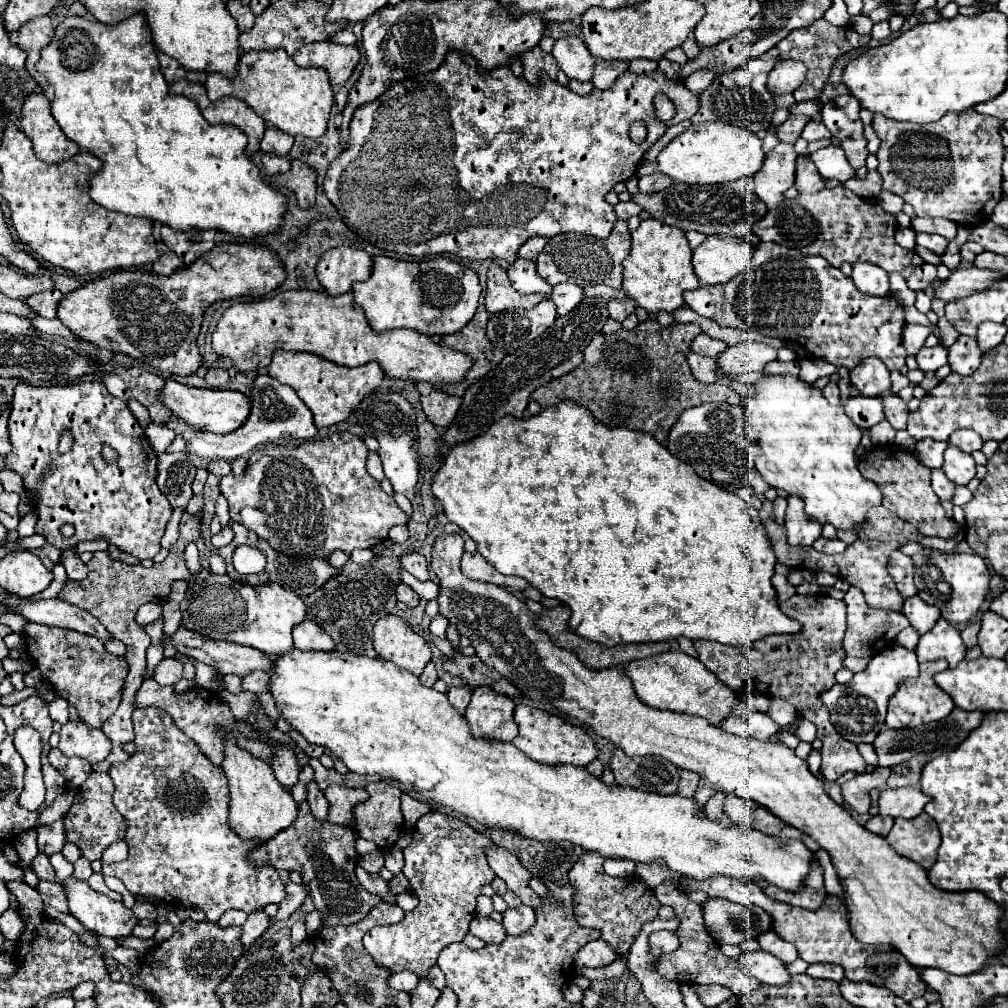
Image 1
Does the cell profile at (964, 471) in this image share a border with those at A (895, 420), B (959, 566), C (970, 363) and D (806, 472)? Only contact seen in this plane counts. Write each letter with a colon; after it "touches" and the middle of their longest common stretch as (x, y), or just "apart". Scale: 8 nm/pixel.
A: apart
B: apart
C: apart
D: apart

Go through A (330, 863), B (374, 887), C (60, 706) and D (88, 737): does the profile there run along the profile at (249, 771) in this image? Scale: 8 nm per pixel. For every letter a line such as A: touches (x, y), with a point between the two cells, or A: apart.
A: touches (284, 828)
B: apart
C: apart
D: apart

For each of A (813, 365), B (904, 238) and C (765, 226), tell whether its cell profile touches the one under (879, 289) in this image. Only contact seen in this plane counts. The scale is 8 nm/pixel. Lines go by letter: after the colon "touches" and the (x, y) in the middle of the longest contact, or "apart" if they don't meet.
A: apart
B: apart
C: touches (872, 263)

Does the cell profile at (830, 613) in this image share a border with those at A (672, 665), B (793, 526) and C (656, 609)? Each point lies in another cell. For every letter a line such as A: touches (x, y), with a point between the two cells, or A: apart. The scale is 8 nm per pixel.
A: touches (715, 674)
B: apart
C: touches (753, 643)

